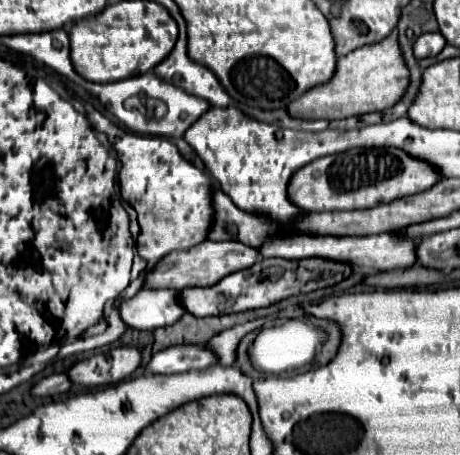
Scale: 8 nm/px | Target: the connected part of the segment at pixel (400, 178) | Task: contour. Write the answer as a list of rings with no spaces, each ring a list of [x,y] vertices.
[[[357,147],[331,157],[321,157],[291,177],[291,201],[303,211],[351,211],[371,209],[399,197],[423,193],[443,179],[439,169],[423,159],[411,157],[399,147]]]

